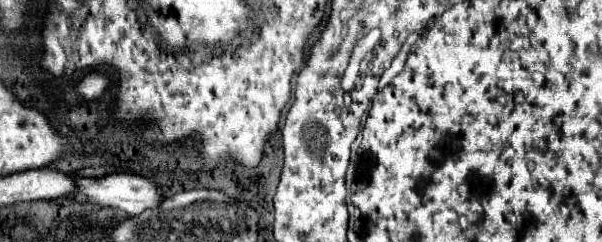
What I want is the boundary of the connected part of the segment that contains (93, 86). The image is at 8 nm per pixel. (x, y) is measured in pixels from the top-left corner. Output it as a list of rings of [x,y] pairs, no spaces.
[[[89,74],[77,84],[79,94],[83,94],[87,100],[99,98],[105,88],[107,88],[107,78],[103,74]]]

